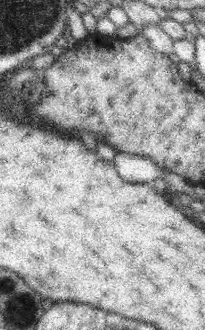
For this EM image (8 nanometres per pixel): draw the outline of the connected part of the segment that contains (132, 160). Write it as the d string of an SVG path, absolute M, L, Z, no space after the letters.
M117 152L112 161L118 175L128 183L143 183L153 185L163 178L163 169L147 157Z

